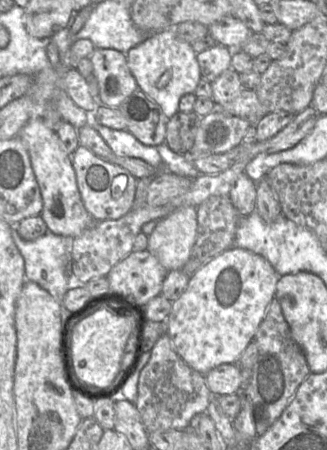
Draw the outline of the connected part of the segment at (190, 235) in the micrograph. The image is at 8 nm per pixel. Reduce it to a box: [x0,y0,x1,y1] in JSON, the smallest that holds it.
[147,206,197,270]

